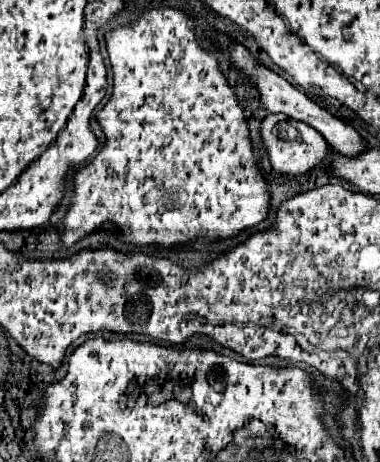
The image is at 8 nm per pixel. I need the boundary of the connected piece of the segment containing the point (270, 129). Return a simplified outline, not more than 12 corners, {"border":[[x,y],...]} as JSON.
{"border":[[269,114],[261,136],[273,170],[321,166],[329,144],[315,128]]}

